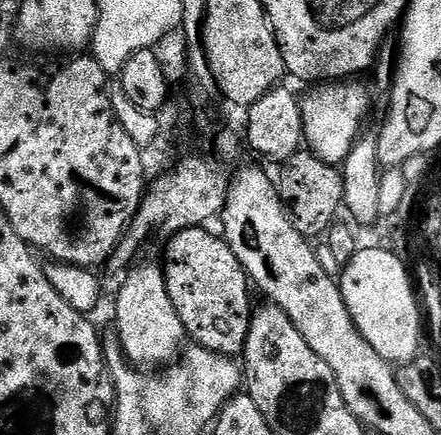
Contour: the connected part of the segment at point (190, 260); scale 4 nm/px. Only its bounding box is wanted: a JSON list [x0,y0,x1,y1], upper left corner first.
[163,227,255,358]

